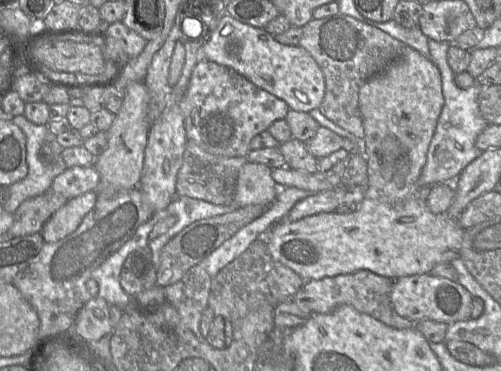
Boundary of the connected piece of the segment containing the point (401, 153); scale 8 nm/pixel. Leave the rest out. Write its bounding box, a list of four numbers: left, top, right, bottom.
[265,46,464,281]

